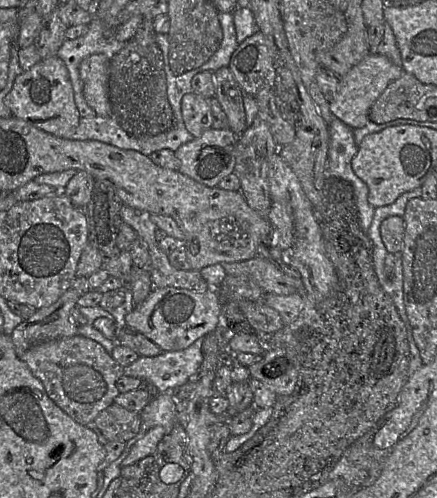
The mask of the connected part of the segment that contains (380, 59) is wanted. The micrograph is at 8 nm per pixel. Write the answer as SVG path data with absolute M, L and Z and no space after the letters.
M370 53L350 71L340 77L337 93L330 101L331 113L353 129L364 127L369 122L369 111L386 87L398 79L404 70L386 56Z

